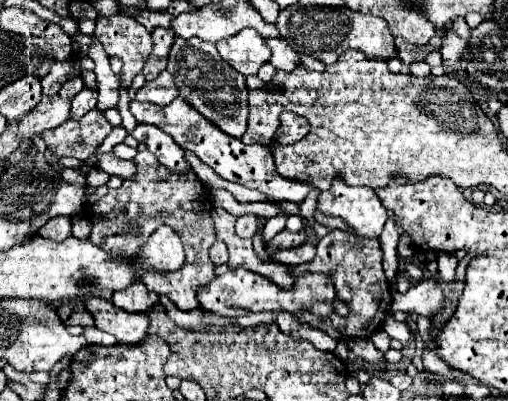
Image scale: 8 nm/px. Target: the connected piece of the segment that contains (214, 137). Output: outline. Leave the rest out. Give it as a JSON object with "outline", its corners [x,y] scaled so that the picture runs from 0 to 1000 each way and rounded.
{"outline":[[[343,244],[331,264],[307,264],[307,259],[287,259],[287,254],[260,249],[256,254],[256,279],[272,304],[303,309],[303,314],[319,319],[362,374],[386,384],[402,409],[409,409],[429,439],[437,439],[445,449],[457,449],[457,454],[469,454],[469,459],[476,459],[484,469],[508,474],[508,479],[524,484],[528,494],[535,494],[543,504],[594,509],[598,494],[606,489],[606,479],[614,474],[610,454],[551,439],[543,414],[539,414],[531,369],[524,369],[516,359],[496,359],[496,364],[476,359],[469,344],[449,339],[429,314],[413,309],[402,289],[382,279],[382,269],[374,269],[374,259],[366,259],[366,249],[358,249],[358,244]]]}

